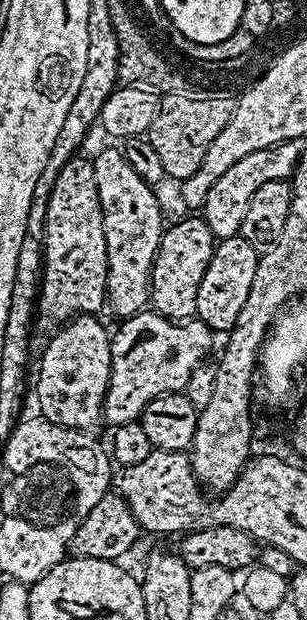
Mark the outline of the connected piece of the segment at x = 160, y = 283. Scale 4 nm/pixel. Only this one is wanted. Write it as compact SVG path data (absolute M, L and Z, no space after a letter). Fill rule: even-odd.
M188 215L185 221L176 221L161 232L160 246L152 264L152 283L150 286L150 305L155 312L169 321L183 323L196 317L198 287L202 275L212 258L214 238L203 216Z

